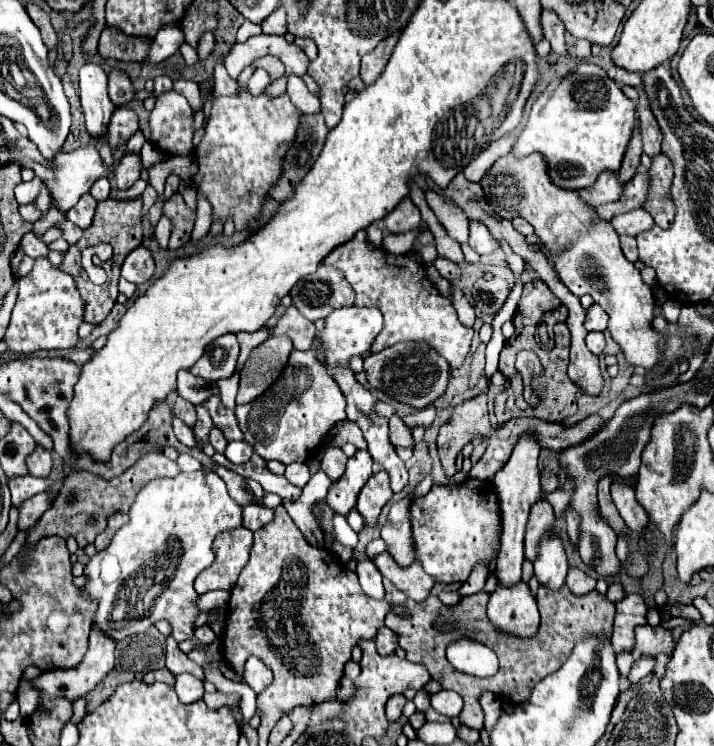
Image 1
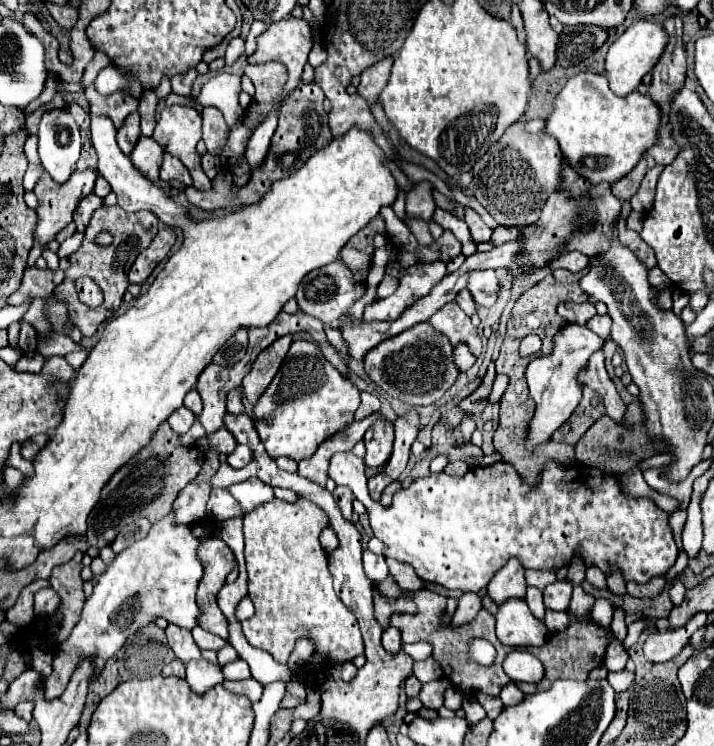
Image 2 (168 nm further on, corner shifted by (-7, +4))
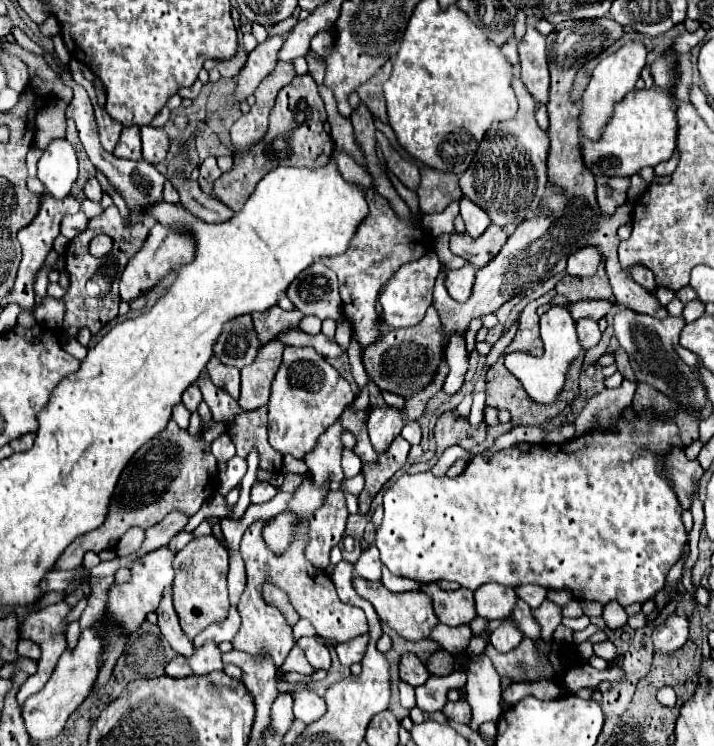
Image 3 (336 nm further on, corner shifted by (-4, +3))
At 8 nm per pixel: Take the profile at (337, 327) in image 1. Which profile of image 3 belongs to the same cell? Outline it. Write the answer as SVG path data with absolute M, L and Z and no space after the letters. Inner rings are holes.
M433 251L423 255L417 261L405 263L403 267L399 267L399 271L395 271L395 275L381 287L381 293L379 293L379 301L383 307L387 327L391 327L391 329L411 327L423 319L427 307L431 305L433 285L435 285L439 271L441 271L441 265L439 265L439 259Z

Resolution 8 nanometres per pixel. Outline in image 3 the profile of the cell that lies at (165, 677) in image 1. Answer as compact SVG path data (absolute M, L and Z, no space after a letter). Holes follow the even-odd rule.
M177 655L177 657L165 667L165 673L167 673L169 677L187 677L187 675L191 675L193 671L191 671L191 667L187 667L187 657Z

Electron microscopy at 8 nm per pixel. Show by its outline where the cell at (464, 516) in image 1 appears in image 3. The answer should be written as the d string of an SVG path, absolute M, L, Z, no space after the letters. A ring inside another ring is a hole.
M641 409L641 411L635 411L633 421L625 421L623 411L621 411L615 429L597 427L597 429L591 429L589 433L575 437L575 439L561 443L561 445L531 445L529 451L521 451L519 445L513 445L509 449L501 449L491 455L487 455L483 451L483 453L475 455L469 461L467 469L455 479L435 477L431 471L417 473L417 475L403 473L385 491L385 497L383 497L385 517L383 517L383 523L375 535L375 545L381 551L381 561L387 565L387 569L393 575L401 575L401 577L413 579L417 583L435 583L435 581L445 579L445 581L455 581L461 587L471 589L471 591L477 591L485 583L499 583L499 585L511 585L511 587L535 583L545 589L567 589L573 593L573 597L577 601L599 601L601 605L607 605L609 601L617 601L623 607L627 607L631 603L643 605L645 601L653 599L663 589L669 569L683 557L685 543L689 539L687 531L683 527L683 521L681 521L683 507L679 505L679 499L671 487L669 475L663 473L665 471L665 455L667 455L667 451L671 451L671 447L683 447L683 441L679 437L679 427L673 421L661 421L659 415L655 415L651 409ZM649 437L655 439L653 445L663 447L663 453L631 453L631 451L643 449L643 445L649 443Z

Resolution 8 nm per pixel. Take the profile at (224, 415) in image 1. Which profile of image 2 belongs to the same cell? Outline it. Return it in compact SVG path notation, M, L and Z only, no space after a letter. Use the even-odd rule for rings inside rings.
M238 388L232 390L232 392L228 394L226 410L228 410L230 414L244 414L244 406L242 406L242 400L240 400L240 392L238 392Z

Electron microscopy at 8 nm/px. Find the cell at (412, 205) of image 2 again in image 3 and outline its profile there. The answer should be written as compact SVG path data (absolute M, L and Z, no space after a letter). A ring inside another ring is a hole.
M431 167L421 169L421 185L417 189L419 207L423 213L443 211L449 203L463 197L455 173L441 173Z

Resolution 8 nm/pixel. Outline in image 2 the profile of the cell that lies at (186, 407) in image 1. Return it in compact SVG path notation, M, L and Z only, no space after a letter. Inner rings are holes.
M190 390L186 394L186 398L184 398L184 406L188 410L192 410L196 416L200 416L200 412L202 412L202 398L200 398L200 394L196 390Z

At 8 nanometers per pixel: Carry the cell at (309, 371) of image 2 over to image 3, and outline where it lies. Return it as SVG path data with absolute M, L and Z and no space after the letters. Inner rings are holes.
M285 347L269 399L269 443L283 455L303 459L315 441L355 399L349 383L313 347Z

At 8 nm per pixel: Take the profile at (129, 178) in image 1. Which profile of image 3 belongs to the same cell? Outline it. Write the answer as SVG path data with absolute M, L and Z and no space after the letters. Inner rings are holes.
M141 127L141 139L143 139L143 159L149 163L159 163L165 159L169 151L169 135L163 129L155 127Z

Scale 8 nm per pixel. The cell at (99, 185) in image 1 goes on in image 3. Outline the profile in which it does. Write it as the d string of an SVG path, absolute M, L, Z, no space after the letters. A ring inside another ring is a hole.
M91 177L91 179L87 181L87 185L85 185L83 193L85 193L85 197L87 197L87 199L91 199L91 201L101 201L101 197L103 197L101 185L99 185L99 181L97 181L95 177Z

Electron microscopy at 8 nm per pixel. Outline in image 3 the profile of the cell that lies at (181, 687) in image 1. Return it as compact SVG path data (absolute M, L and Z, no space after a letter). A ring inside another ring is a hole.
M207 641L203 647L195 649L195 653L189 657L189 665L195 675L207 675L211 671L221 671L223 661L221 661L221 651L217 643Z

